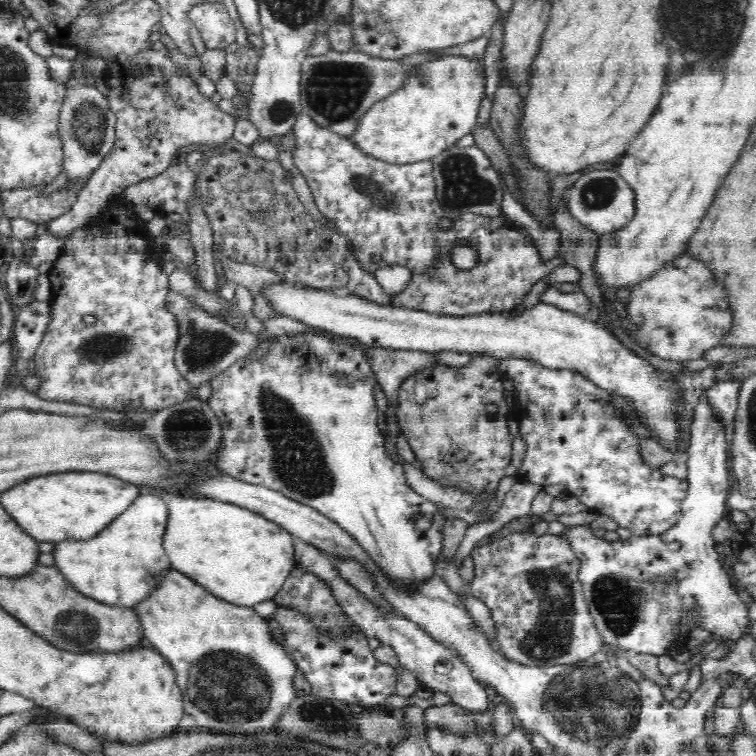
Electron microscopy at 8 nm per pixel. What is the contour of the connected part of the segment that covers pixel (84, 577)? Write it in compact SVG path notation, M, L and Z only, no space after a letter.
M142 492L106 528L90 540L58 541L52 551L55 567L73 588L106 605L133 608L154 590L154 577L171 568L163 547L169 510L157 493Z

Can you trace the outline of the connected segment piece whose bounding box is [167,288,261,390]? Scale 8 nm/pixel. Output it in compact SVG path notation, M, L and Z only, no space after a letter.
M168 288L167 308L179 319L180 338L176 344L174 360L176 368L196 390L203 383L211 383L220 373L260 346L260 338L250 331L237 330L223 318L212 316L198 308L197 304L191 304L183 294L171 288Z

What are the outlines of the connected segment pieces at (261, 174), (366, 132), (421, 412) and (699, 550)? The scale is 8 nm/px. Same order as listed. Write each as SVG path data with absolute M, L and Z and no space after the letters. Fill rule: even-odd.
M239 147L225 154L210 153L208 160L198 172L196 192L202 197L202 209L208 215L215 246L226 257L239 263L272 269L284 280L313 284L312 288L320 287L329 291L340 289L345 294L362 297L382 307L392 306L391 296L380 286L374 275L366 272L353 258L349 244L337 235L332 220L326 217L326 224L320 224L312 219L312 215L298 199L290 179L287 180L287 171L279 160L269 161Z
M442 55L438 60L410 68L401 87L376 102L348 139L365 153L395 164L434 158L474 131L485 86L482 64L461 55Z
M474 354L466 366L450 367L436 364L412 374L397 390L399 432L408 438L416 460L424 474L449 490L464 491L475 496L476 503L495 498L498 482L504 478L504 468L510 464L513 436L506 424L504 376L497 370L497 358L489 354ZM496 404L496 412L488 412L486 406Z
M706 394L702 395L693 409L687 449L688 492L682 502L682 516L672 528L659 535L627 534L616 542L594 538L588 524L566 527L560 534L582 564L578 581L605 644L659 657L668 654L676 638L692 628L708 630L724 640L726 646L739 642L746 630L750 634L749 606L740 600L736 588L730 588L732 582L711 533L724 516L724 490L731 486L724 464L728 452L724 428L726 425L712 411Z

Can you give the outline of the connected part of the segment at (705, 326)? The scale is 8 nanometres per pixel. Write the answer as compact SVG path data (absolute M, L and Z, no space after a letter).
M687 251L680 254L682 256L666 261L651 277L633 286L626 304L626 330L634 336L638 346L658 358L694 362L724 340L732 328L734 315L728 304L728 290L714 280L714 272L706 262L688 256Z

